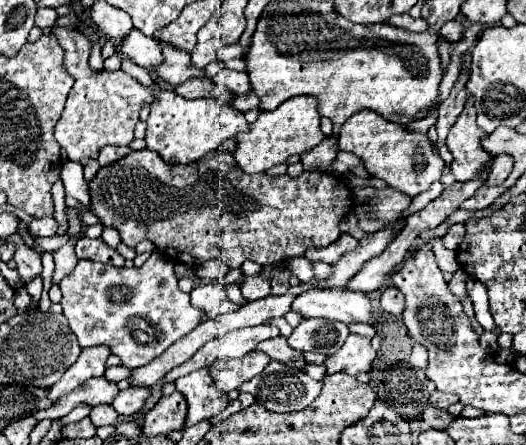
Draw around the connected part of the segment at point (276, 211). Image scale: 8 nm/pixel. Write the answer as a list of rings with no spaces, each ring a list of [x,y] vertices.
[[[146,148],[144,150],[136,150],[136,152],[130,152],[128,156],[124,156],[122,160],[116,160],[116,162],[112,162],[108,166],[102,166],[96,172],[96,176],[88,182],[88,190],[90,190],[90,210],[100,218],[100,224],[104,228],[116,228],[120,232],[122,242],[128,248],[134,248],[140,240],[150,240],[150,242],[154,242],[158,252],[168,256],[174,264],[182,262],[182,264],[192,266],[192,268],[200,266],[200,262],[210,260],[210,258],[222,260],[228,268],[240,268],[240,264],[244,260],[252,260],[252,262],[256,262],[260,266],[280,266],[280,264],[284,264],[286,260],[290,260],[294,256],[304,256],[306,250],[310,250],[310,248],[324,248],[324,246],[336,242],[336,238],[340,236],[340,222],[352,210],[352,204],[354,204],[352,192],[350,192],[348,184],[344,182],[342,177],[334,177],[322,171],[304,171],[295,178],[290,178],[288,174],[272,177],[266,173],[260,173],[252,176],[252,174],[246,174],[244,170],[238,168],[238,164],[236,164],[236,160],[234,160],[234,156],[230,152],[222,152],[222,150],[214,150],[208,156],[202,156],[200,160],[196,160],[192,164],[180,164],[180,166],[174,166],[172,170],[156,152],[146,150]]]

